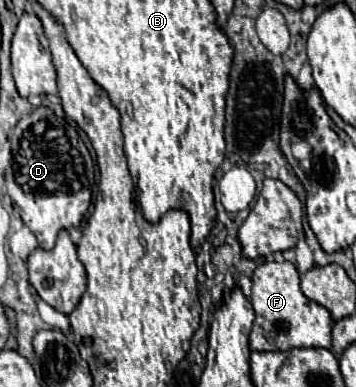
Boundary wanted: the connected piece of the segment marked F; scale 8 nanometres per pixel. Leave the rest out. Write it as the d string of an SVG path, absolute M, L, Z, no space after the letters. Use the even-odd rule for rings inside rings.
M265 261L253 271L251 307L255 311L249 345L255 351L289 351L295 347L331 349L331 315L325 307L307 299L299 289L299 273L289 261Z

